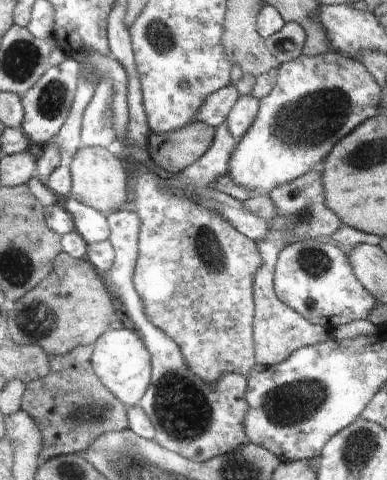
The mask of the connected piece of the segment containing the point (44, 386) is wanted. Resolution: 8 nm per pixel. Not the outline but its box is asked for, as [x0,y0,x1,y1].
[21,345,129,462]

